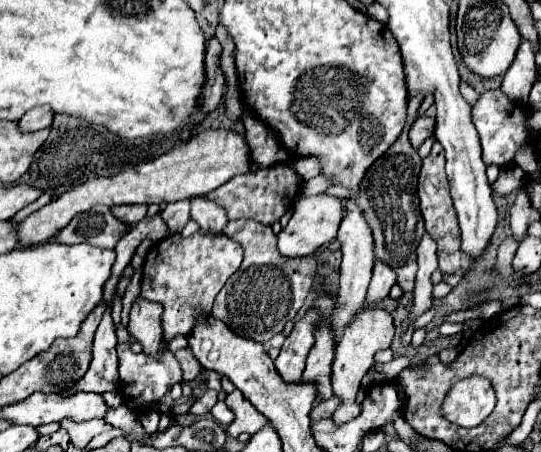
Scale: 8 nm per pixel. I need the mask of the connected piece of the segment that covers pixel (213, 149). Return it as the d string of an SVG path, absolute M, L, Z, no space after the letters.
M203 129L195 139L189 139L187 143L175 145L171 151L145 161L137 163L131 169L125 169L113 177L95 177L49 205L41 207L39 211L31 213L27 219L19 223L19 245L37 245L53 237L59 229L63 229L69 219L73 219L77 213L87 211L95 205L131 205L131 203L171 203L171 201L181 201L181 199L193 199L201 197L239 173L249 173L251 171L251 155L249 147L245 143L245 137L233 129Z

